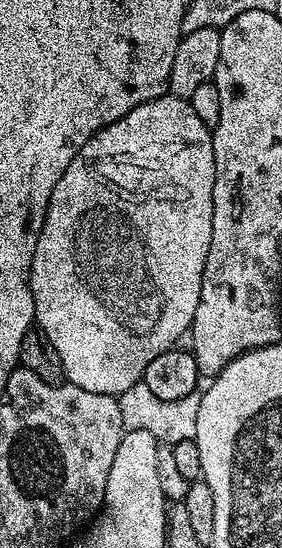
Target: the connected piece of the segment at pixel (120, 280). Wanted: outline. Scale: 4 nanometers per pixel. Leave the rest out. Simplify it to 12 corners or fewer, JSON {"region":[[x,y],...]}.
{"region":[[212,130],[97,132],[31,264],[63,376],[120,395],[191,327]]}

